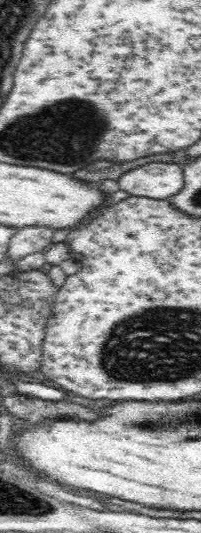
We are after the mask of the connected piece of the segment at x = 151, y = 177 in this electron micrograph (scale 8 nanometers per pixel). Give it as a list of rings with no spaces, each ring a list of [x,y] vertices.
[[[147,162],[123,172],[115,180],[120,195],[163,199],[172,195],[182,185],[180,165],[167,162]]]

